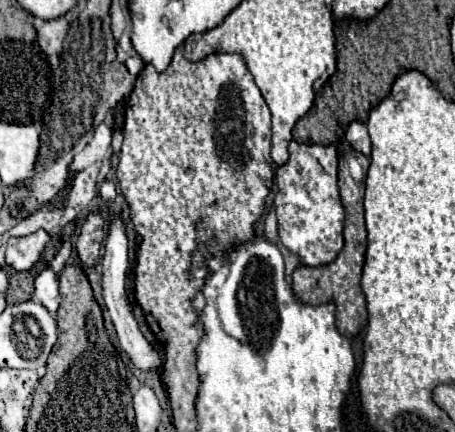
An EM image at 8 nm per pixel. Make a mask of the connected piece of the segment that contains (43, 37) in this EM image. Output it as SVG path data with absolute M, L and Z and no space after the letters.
M64 16L54 18L54 20L40 20L38 26L38 44L42 46L44 52L60 52L62 42L68 30L68 20Z

